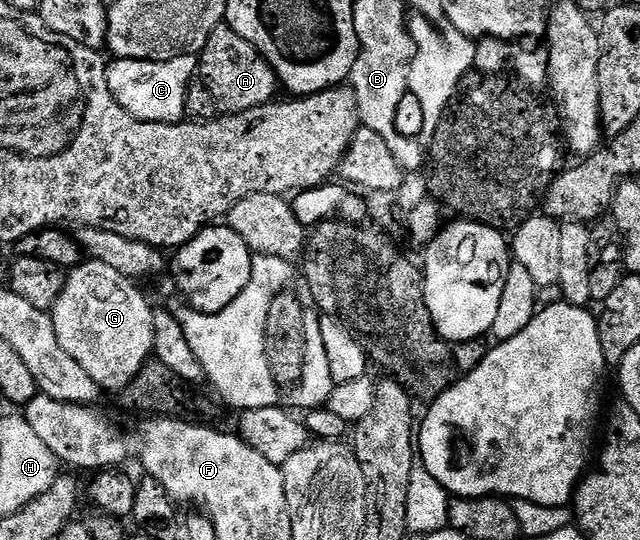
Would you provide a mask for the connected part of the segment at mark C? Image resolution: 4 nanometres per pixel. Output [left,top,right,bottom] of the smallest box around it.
[107,56,197,123]

